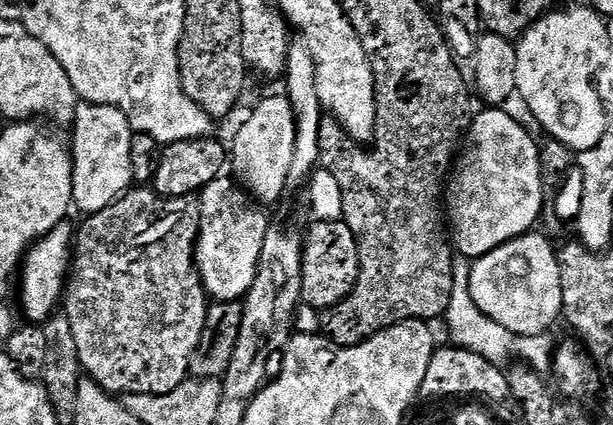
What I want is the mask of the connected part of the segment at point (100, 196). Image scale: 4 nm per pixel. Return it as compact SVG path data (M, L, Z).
M77 104L76 120L71 126L72 141L72 205L81 209L81 214L91 215L110 207L119 197L124 196L133 188L132 172L130 171L130 147L134 130L132 124L122 115L120 109L109 105Z

